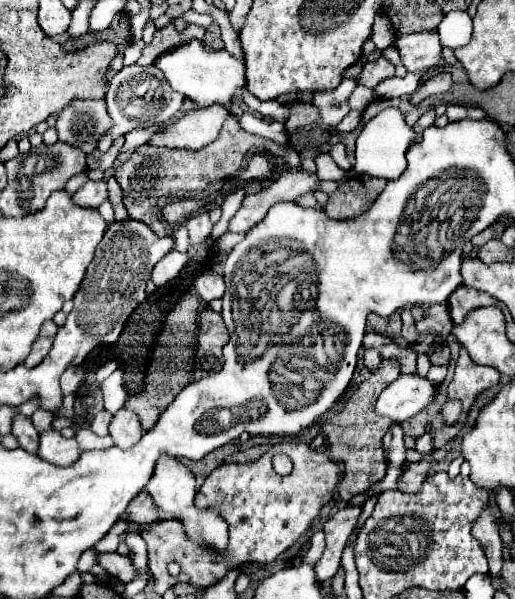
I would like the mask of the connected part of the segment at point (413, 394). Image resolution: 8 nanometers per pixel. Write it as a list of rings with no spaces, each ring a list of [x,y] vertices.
[[[402,374],[394,380],[376,402],[376,414],[392,418],[394,422],[416,416],[434,394],[434,384],[418,374]]]

